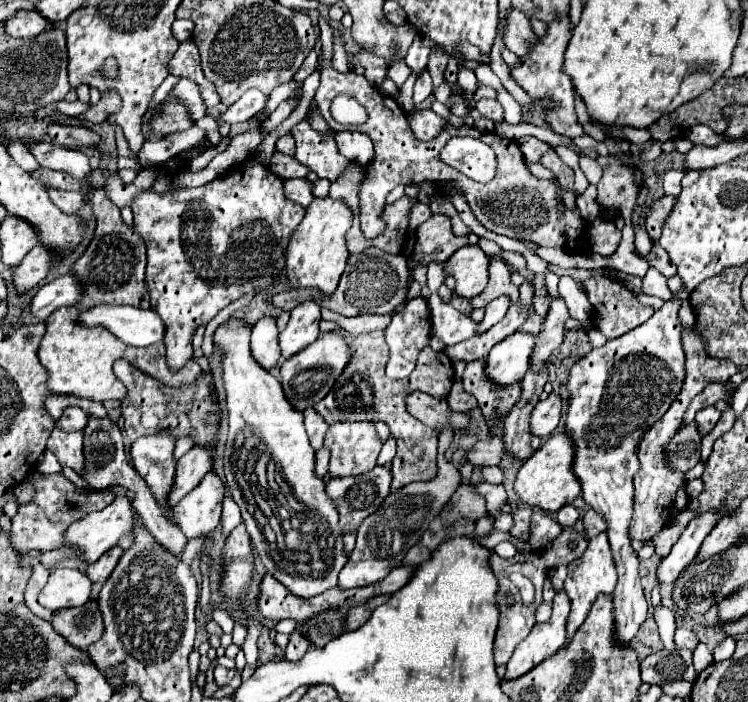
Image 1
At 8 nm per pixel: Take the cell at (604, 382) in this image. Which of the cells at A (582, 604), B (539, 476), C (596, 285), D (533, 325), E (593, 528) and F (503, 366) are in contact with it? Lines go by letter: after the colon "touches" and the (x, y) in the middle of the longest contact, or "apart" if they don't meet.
A: touches (612, 561)
B: touches (573, 461)
C: touches (632, 328)
D: apart
E: touches (600, 517)
F: apart

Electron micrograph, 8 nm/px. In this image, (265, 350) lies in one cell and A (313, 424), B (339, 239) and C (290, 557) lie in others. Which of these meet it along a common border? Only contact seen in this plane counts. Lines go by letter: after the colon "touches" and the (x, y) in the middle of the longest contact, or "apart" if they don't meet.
A: apart
B: apart
C: touches (251, 352)

